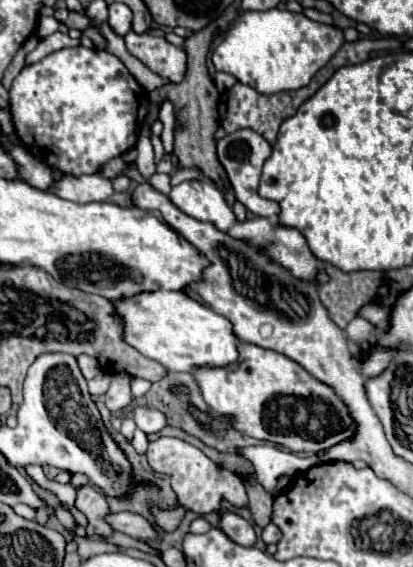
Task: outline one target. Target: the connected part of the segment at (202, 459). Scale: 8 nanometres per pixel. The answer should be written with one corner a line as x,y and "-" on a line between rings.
159,437
157,441
149,443
147,449
147,463
155,473
169,475
171,477
171,489
177,495
177,507
173,509
157,509
153,507
153,519
155,525
163,531
175,531
185,515
185,511
193,511
195,515
209,515
221,509
223,501
229,501
235,509
247,507
247,491
245,491
245,479
237,473
227,471
225,467
213,463
201,449
193,447
191,443
185,443
175,437

